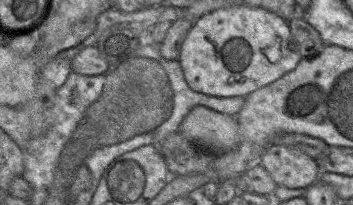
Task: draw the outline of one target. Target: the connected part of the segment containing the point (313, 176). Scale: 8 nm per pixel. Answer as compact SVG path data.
M282 145L267 147L260 164L278 186L290 189L307 189L318 181L320 175L320 168L314 159Z

